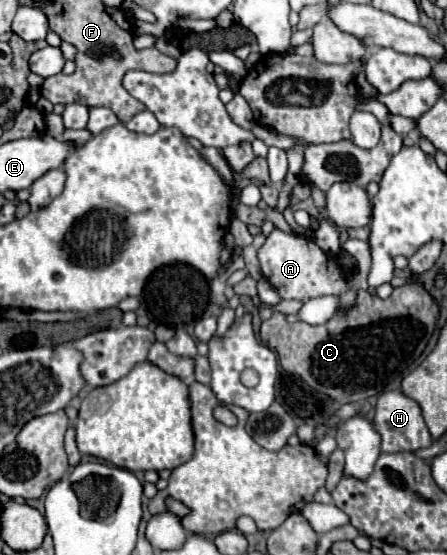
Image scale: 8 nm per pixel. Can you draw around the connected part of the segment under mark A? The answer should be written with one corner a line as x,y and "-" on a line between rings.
275,228
267,236
265,244
259,248
257,256
259,256
265,280
273,288
277,288
281,298
307,302
311,298
337,294
337,296
343,296
343,306
351,306
355,302
353,292
347,292
347,280
343,278
337,262
333,258
327,258
327,254
309,236
285,234

